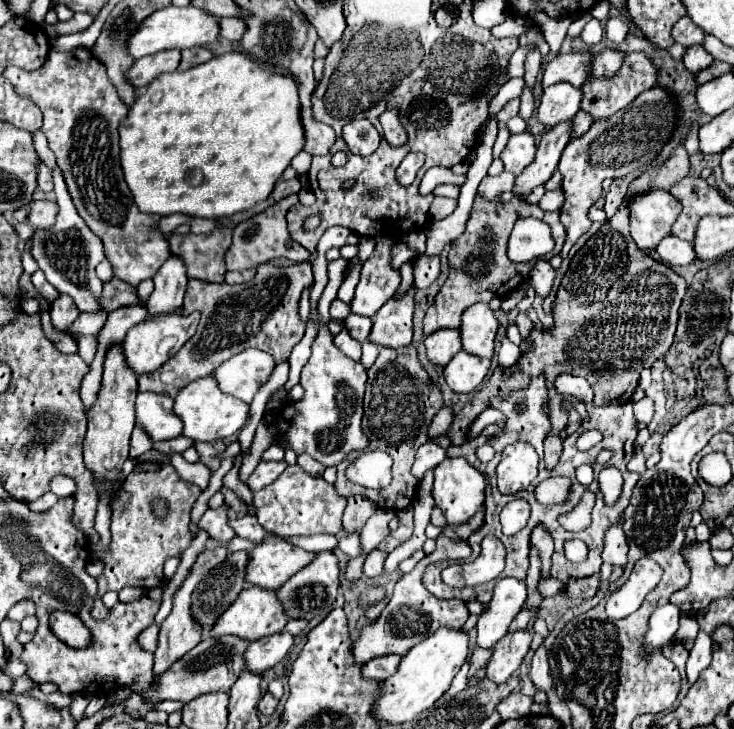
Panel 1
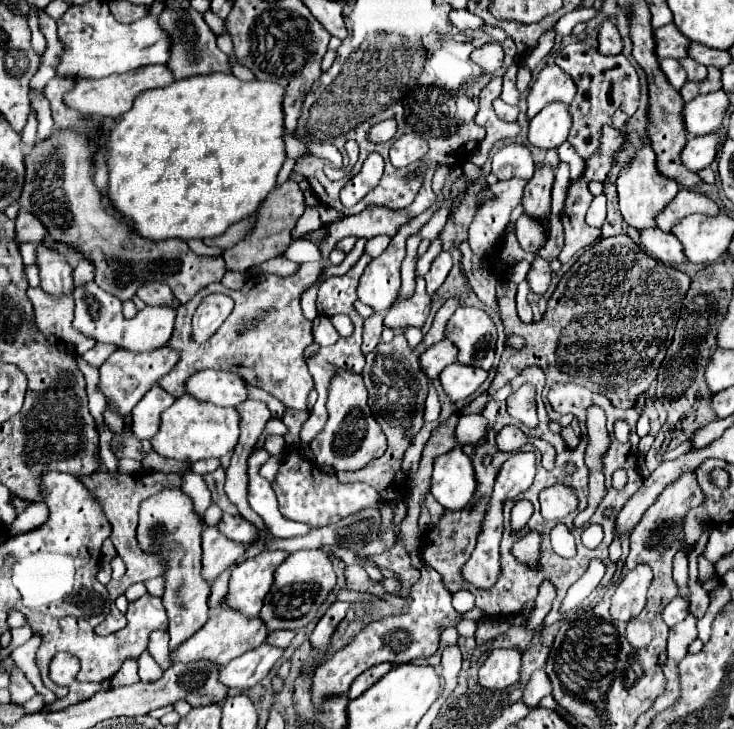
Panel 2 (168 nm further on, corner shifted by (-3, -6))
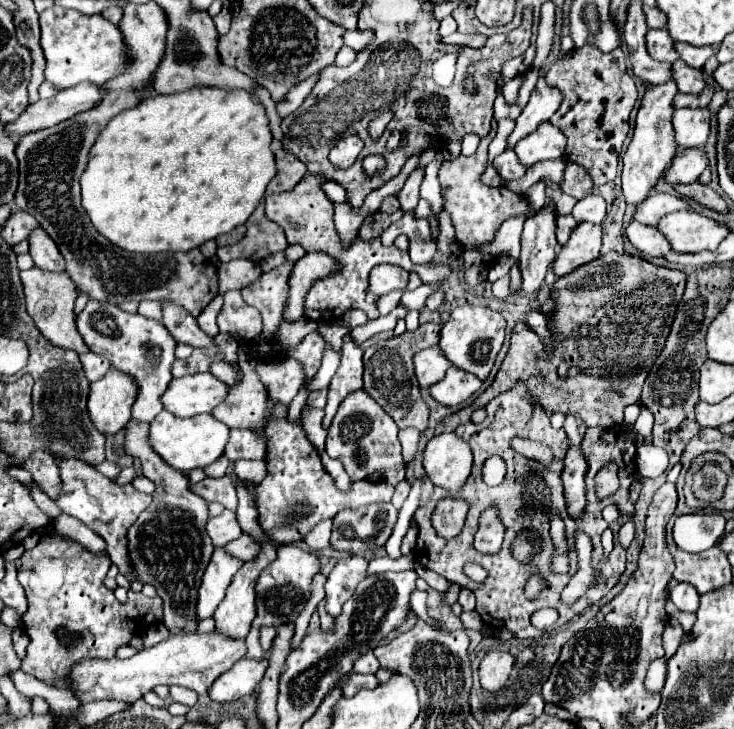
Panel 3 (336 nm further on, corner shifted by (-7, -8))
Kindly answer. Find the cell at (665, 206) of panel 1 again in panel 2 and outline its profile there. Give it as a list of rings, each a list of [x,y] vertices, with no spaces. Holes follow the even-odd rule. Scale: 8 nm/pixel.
[[[644,136],[642,146],[638,148],[638,152],[634,154],[632,162],[626,164],[616,180],[616,188],[618,188],[618,200],[620,200],[620,212],[626,220],[626,224],[642,230],[648,226],[654,226],[654,218],[660,210],[664,210],[670,200],[676,196],[678,192],[678,184],[672,178],[666,178],[664,174],[660,174],[660,170],[656,168],[656,154],[652,150],[650,138]]]

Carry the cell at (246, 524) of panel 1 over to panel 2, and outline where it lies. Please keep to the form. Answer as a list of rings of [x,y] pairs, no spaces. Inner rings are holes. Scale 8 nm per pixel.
[[[224,514],[216,526],[218,526],[218,530],[220,530],[226,538],[230,538],[230,540],[234,540],[234,542],[246,544],[246,542],[252,542],[254,536],[256,536],[254,526],[252,526],[250,522],[246,522],[242,516]]]

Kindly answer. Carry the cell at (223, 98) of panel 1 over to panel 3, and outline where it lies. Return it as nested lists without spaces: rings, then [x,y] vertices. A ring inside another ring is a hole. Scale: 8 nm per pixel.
[[[196,86],[186,92],[176,92],[176,94],[150,94],[138,106],[118,114],[116,120],[110,120],[108,128],[102,130],[102,136],[98,136],[96,144],[90,150],[88,166],[80,178],[82,206],[86,208],[96,230],[102,236],[106,236],[112,244],[116,244],[128,252],[152,254],[152,252],[180,252],[180,250],[196,248],[208,240],[218,238],[220,234],[234,230],[236,226],[242,226],[250,218],[250,214],[262,200],[266,186],[278,172],[274,152],[270,150],[272,138],[274,136],[270,130],[270,120],[266,116],[264,106],[260,102],[256,102],[248,90],[224,90],[218,86]]]

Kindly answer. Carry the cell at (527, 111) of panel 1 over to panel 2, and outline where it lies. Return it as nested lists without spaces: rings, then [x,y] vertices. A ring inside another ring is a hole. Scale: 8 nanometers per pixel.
[[[520,65],[516,76],[516,84],[518,89],[522,92],[529,88],[532,81],[531,71],[527,66]]]

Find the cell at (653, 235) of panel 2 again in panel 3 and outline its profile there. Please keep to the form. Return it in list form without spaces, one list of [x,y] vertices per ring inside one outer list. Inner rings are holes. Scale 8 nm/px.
[[[632,220],[628,224],[626,236],[638,248],[638,252],[644,256],[666,256],[672,250],[670,242],[666,240],[666,236],[658,228],[640,224],[636,220]]]

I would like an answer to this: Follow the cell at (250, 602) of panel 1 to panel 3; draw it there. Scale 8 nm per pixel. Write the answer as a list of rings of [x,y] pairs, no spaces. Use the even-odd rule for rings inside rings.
[[[218,630],[206,634],[194,632],[190,636],[170,636],[168,640],[152,648],[144,648],[142,652],[134,654],[128,660],[118,660],[118,658],[82,660],[72,668],[70,680],[72,680],[72,690],[80,698],[80,702],[102,700],[106,696],[114,696],[116,700],[136,702],[158,684],[166,684],[166,686],[178,684],[192,688],[198,694],[206,694],[212,682],[244,656],[246,656],[244,638],[230,638],[220,634]]]

